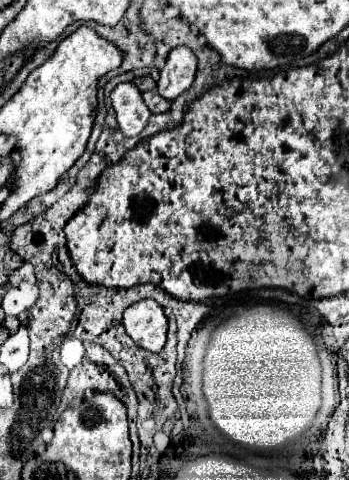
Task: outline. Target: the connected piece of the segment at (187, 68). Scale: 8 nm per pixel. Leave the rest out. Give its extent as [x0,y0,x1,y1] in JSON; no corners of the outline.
[156,47,196,101]

